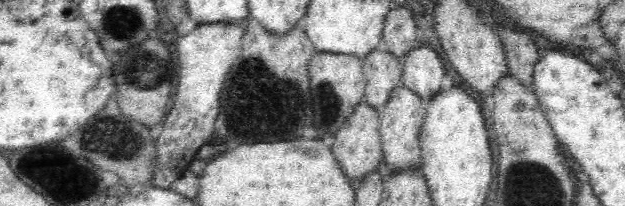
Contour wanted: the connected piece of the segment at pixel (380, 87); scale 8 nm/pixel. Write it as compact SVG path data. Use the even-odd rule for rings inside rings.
M383 49L371 52L362 63L366 85L365 103L373 110L380 112L389 102L391 92L403 83L402 67L399 61Z

